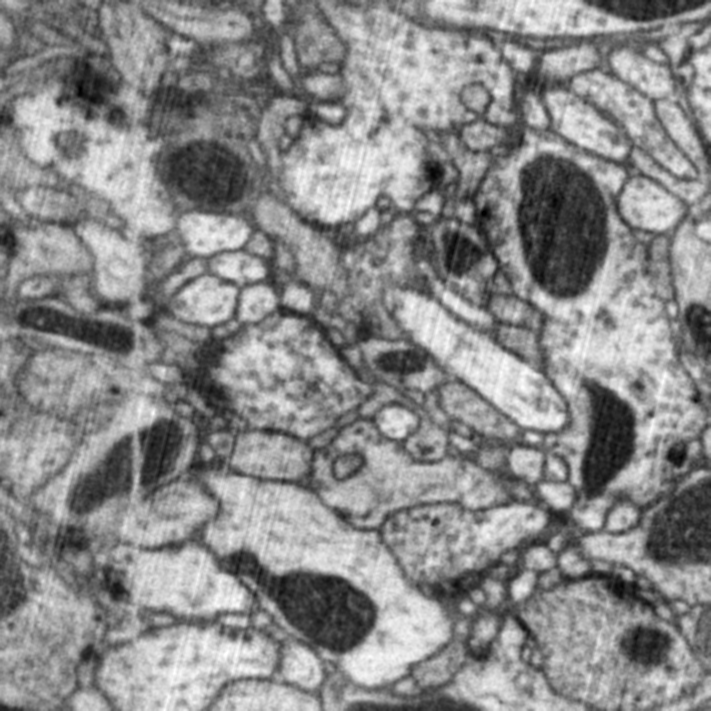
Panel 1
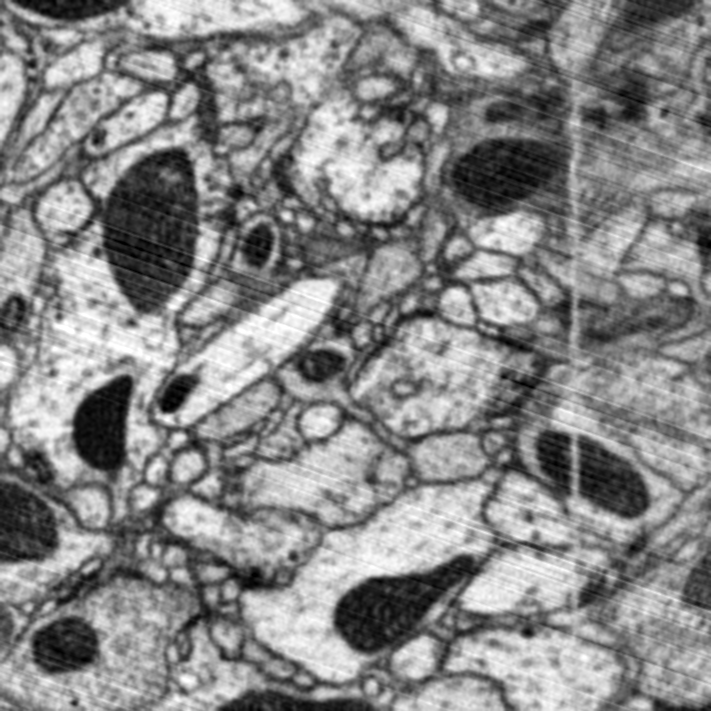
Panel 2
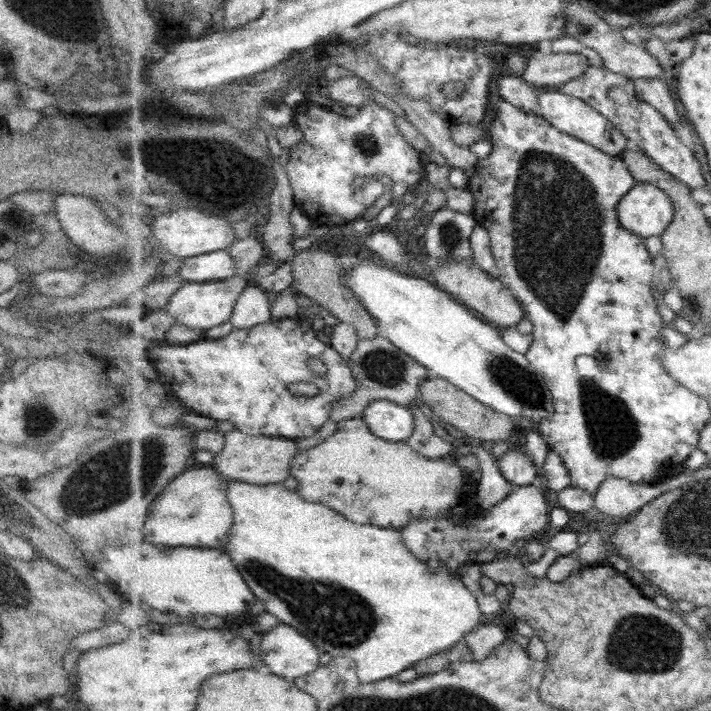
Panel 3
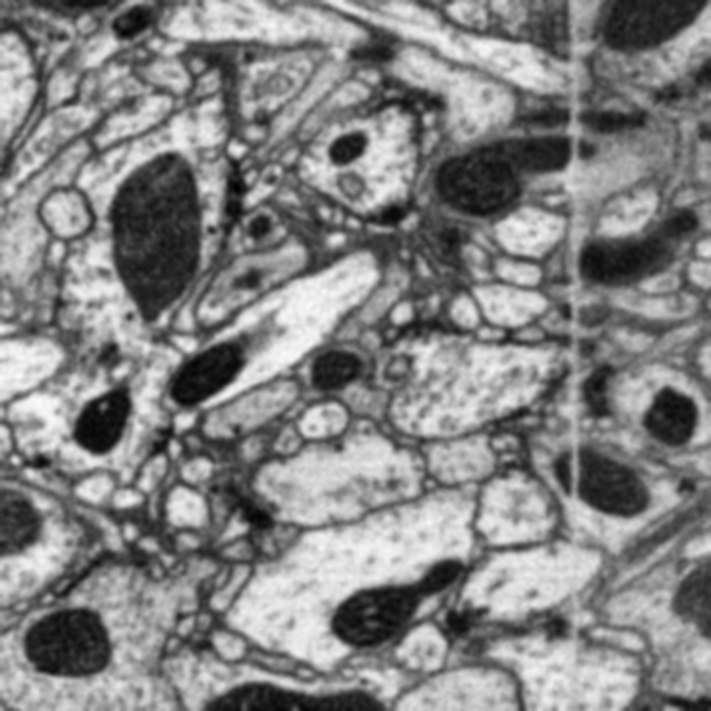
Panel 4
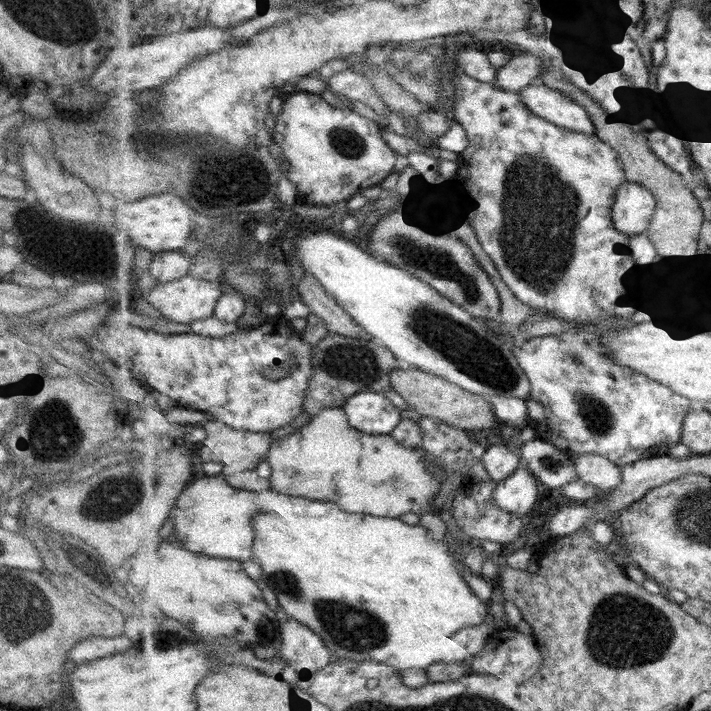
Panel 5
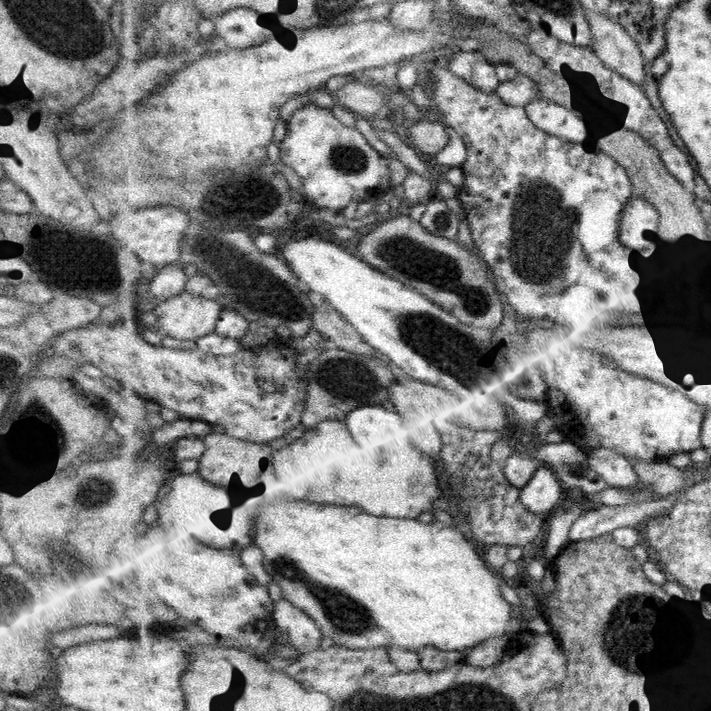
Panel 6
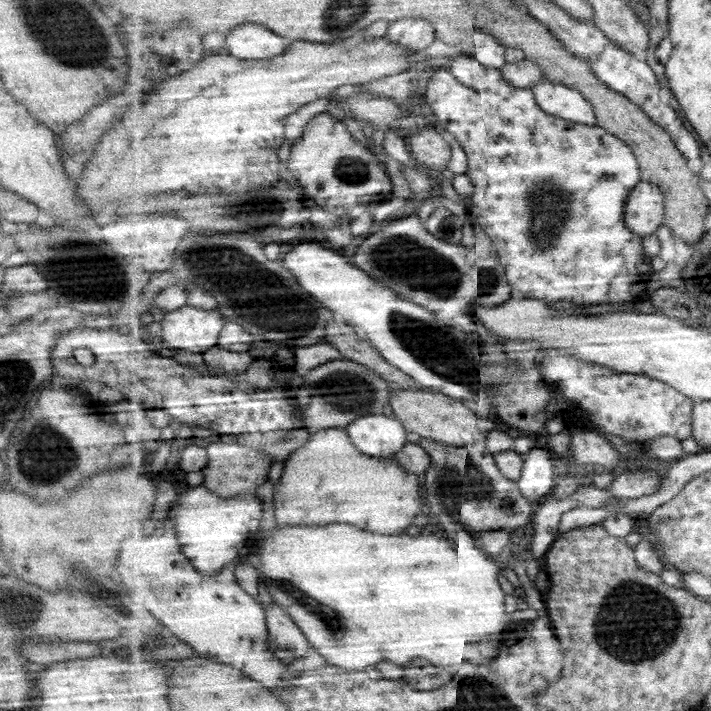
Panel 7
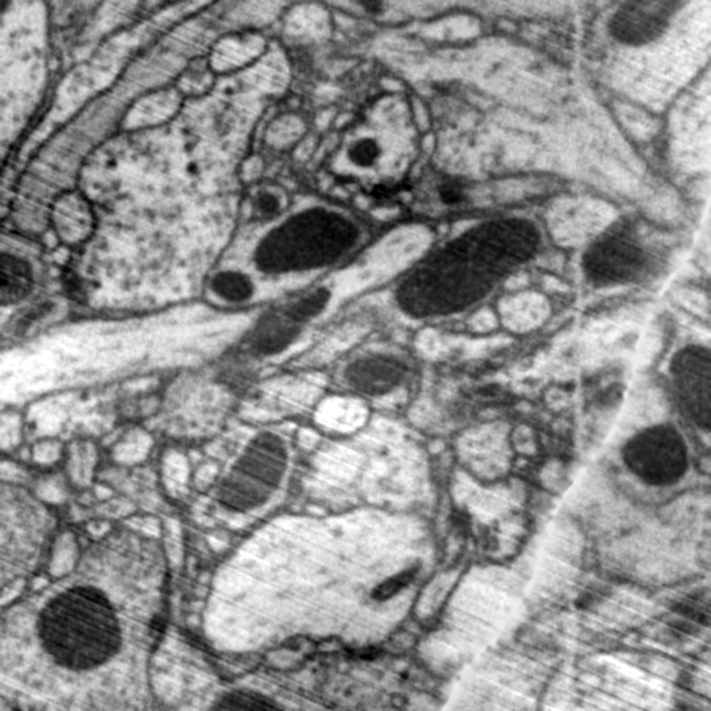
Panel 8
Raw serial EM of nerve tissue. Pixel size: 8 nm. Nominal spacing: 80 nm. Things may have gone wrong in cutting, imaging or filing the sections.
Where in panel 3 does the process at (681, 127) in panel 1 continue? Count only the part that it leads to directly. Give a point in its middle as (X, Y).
(658, 92)

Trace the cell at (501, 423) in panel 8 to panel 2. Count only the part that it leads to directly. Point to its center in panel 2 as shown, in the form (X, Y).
(442, 458)

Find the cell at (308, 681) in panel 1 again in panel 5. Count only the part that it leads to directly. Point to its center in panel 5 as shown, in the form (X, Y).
(304, 652)

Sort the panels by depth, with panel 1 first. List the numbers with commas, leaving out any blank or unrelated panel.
1, 2, 3, 4, 5, 6, 7, 8

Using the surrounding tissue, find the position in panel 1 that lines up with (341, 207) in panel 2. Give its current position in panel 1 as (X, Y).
(369, 207)

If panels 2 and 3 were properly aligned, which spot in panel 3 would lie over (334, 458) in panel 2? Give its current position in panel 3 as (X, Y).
(376, 458)

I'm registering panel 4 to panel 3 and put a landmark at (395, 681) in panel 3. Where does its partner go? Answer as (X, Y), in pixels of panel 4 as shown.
(315, 681)

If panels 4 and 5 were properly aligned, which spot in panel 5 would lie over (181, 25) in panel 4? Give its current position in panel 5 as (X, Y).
(516, 16)

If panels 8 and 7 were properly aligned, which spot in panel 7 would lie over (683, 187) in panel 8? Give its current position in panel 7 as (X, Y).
(31, 207)

